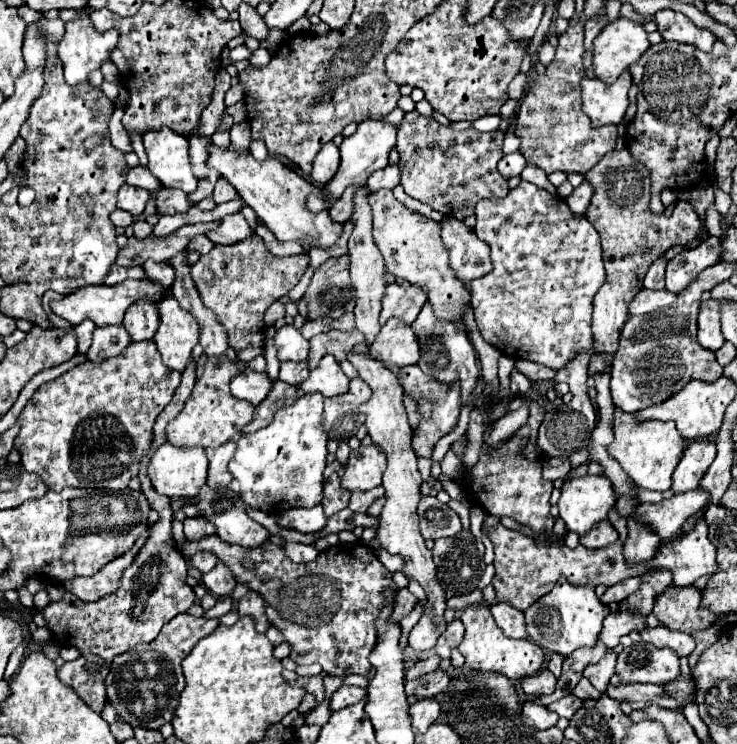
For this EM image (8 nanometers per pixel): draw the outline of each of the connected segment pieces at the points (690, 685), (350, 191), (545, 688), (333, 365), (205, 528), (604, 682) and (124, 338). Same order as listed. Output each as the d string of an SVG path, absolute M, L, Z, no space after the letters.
M672 680L670 684L664 686L664 690L666 690L668 694L672 694L672 696L680 702L680 706L684 706L686 698L694 696L696 686L694 686L694 680Z
M350 185L338 200L332 202L332 206L330 206L330 216L335 222L344 224L352 216L352 204L354 204L352 198L355 191L356 186Z
M542 668L542 672L536 672L534 676L526 676L522 680L524 694L534 694L534 696L552 694L554 686L556 686L556 676L548 668Z
M324 356L318 368L310 370L310 376L298 386L304 392L320 392L322 396L338 396L348 388L350 378L340 370L334 356Z
M186 518L184 520L184 534L190 542L198 542L206 536L212 536L216 532L214 524L206 522L206 520L198 520L198 518Z
M610 648L600 662L586 666L584 676L592 682L592 686L594 686L596 690L600 690L600 692L606 690L610 678L616 674L616 660L618 660L618 654Z
M102 326L94 330L94 340L88 354L88 360L92 362L102 362L110 356L118 356L128 344L130 344L130 334L126 328L120 326Z

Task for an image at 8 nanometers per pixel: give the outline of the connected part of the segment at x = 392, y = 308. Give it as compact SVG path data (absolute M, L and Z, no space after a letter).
M388 284L386 294L382 298L382 314L380 324L384 324L388 318L404 320L404 324L412 324L422 310L426 302L426 292L418 286L402 288L398 284Z

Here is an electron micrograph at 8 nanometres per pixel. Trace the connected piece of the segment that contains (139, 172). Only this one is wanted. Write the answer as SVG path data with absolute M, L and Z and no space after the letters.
M142 166L130 168L128 176L126 176L126 182L132 184L132 186L138 186L138 188L144 188L148 192L154 192L154 190L162 188L162 184L158 184L158 180L154 180L154 176L150 176L150 170L142 168Z

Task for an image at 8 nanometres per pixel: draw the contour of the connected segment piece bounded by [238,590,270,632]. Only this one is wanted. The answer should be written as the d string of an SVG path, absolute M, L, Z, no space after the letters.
M248 590L248 594L238 602L238 614L240 616L252 616L256 620L256 630L258 632L266 632L268 626L270 626L264 610L266 610L264 608L264 600L254 590Z

